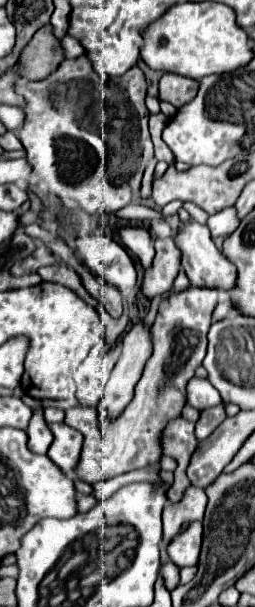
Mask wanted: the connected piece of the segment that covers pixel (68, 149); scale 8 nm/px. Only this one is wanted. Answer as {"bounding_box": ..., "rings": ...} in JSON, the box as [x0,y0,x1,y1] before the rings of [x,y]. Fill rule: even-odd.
{"bounding_box":[16,56,154,214],"rings":[[[80,56],[80,62],[64,60],[44,80],[16,86],[18,94],[24,98],[24,122],[18,130],[18,138],[34,174],[54,196],[60,200],[76,200],[88,214],[114,214],[138,196],[144,168],[154,158],[154,146],[148,132],[148,108],[144,104],[146,80],[138,66],[118,78],[102,80],[84,58],[86,56]]]}

